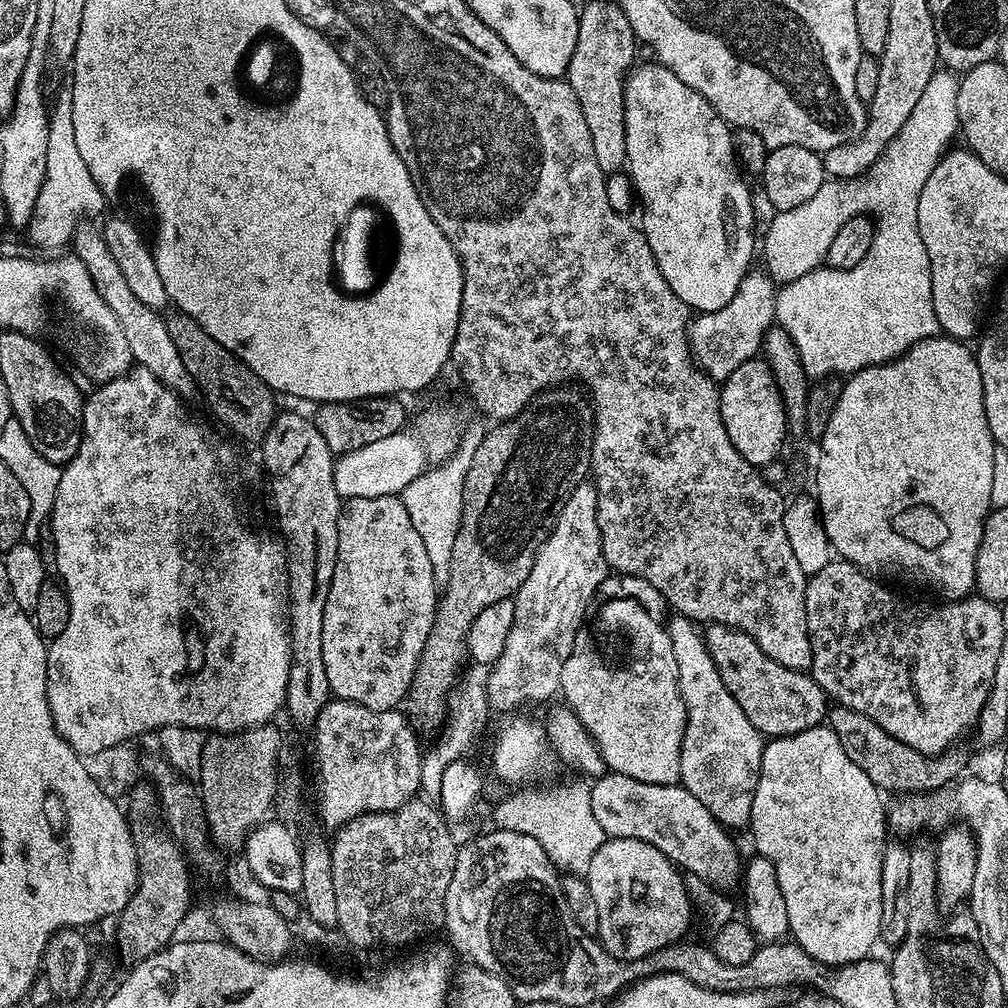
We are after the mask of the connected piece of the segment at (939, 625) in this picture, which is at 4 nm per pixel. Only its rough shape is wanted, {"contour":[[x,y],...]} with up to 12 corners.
{"contour":[[832,558],[810,675],[937,756],[971,733],[1002,607],[931,604]]}

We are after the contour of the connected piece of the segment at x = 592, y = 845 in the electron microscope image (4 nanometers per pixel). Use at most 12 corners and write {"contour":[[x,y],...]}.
{"contour":[[576,782],[526,789],[493,825],[529,834],[553,867],[585,875],[606,839]]}

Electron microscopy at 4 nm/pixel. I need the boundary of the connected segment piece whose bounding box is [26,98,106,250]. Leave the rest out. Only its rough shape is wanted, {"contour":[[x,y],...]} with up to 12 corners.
{"contour":[[74,102],[51,107],[46,174],[26,227],[69,243],[106,197],[74,138]]}

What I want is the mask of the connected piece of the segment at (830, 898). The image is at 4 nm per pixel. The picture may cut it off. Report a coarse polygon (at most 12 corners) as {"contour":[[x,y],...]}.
{"contour":[[827,726],[769,739],[750,810],[791,939],[880,940],[886,804]]}

